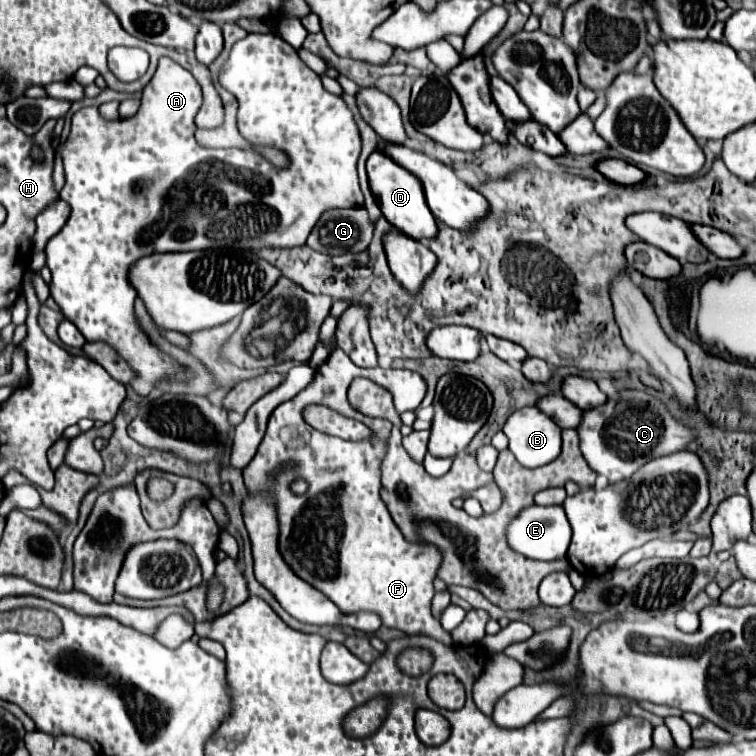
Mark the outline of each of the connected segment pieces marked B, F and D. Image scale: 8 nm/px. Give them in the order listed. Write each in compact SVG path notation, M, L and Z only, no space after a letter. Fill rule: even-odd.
M531 406L531 408L521 408L517 412L513 412L505 426L503 426L505 436L509 438L509 450L515 454L517 462L525 468L539 468L549 464L551 460L555 460L561 452L561 428L539 408Z
M337 348L327 358L325 366L317 368L313 382L305 386L301 394L295 394L291 400L273 410L265 438L261 440L255 458L243 470L245 486L251 494L263 488L273 488L281 524L281 556L293 572L299 574L299 578L321 590L339 606L341 612L375 612L387 628L397 628L405 634L427 634L443 644L453 644L449 632L445 632L439 620L431 614L431 600L435 596L433 578L441 564L441 552L429 542L405 540L379 498L381 460L387 450L391 422L383 418L369 418L349 404L347 390L357 376L369 378L387 388L399 414L415 410L427 392L427 384L419 372L359 368L341 348ZM307 404L325 404L347 418L367 424L371 428L371 438L347 442L311 428L301 418ZM283 462L291 462L293 468L271 478L271 472ZM295 480L307 482L305 494L295 494L291 490Z
M373 152L367 158L367 176L369 176L369 188L373 192L373 198L377 200L383 216L387 218L387 222L391 226L395 226L399 232L405 232L407 236L411 236L415 240L435 238L437 224L433 220L431 210L427 208L421 182L411 172L407 172L399 164L391 162L391 158L387 158L385 154Z

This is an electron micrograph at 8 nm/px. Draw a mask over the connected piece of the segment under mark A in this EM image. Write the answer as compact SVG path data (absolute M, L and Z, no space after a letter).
M267 32L267 34L247 34L243 40L239 40L231 54L229 60L225 62L223 70L221 70L221 84L225 88L229 88L229 92L239 100L239 114L237 114L237 126L239 132L245 134L245 138L253 144L265 144L265 146L273 146L279 148L283 152L289 154L291 158L291 166L289 168L275 168L271 166L263 156L259 156L257 152L247 152L247 150L237 150L237 148L229 148L229 150L209 150L203 148L195 142L195 114L201 108L201 88L197 84L197 80L193 78L193 74L189 70L185 70L183 66L179 66L177 62L173 62L171 58L161 58L155 76L151 78L151 82L145 86L143 90L143 100L141 100L141 108L135 116L131 118L119 118L119 120L105 120L97 108L81 108L79 112L73 114L71 120L71 134L69 138L57 146L57 154L63 160L65 166L65 186L59 192L61 200L65 200L71 206L71 216L65 222L65 226L47 242L45 246L45 254L47 254L47 266L51 270L51 296L55 298L55 302L59 304L61 312L65 314L67 320L71 320L81 334L85 336L85 340L103 340L107 344L111 344L139 374L137 380L131 382L133 390L145 398L159 394L157 390L157 382L161 380L189 380L191 372L187 372L181 364L177 364L173 358L161 354L151 342L149 338L143 334L143 330L137 324L137 318L133 314L133 302L137 298L137 292L133 290L133 286L127 280L127 272L129 266L149 254L155 252L189 252L189 250L207 250L207 248L221 248L221 246L233 246L235 250L261 250L261 248L295 248L295 246L303 246L309 232L313 230L315 222L319 220L319 216L323 214L323 210L331 210L331 208L353 208L353 206L361 206L363 204L363 194L359 188L359 178L357 178L357 158L361 152L361 138L357 132L357 124L353 120L351 110L347 108L347 104L327 92L319 80L317 74L313 74L313 70L309 66L305 66L305 62L301 62L297 50L293 46L289 46L281 36Z

